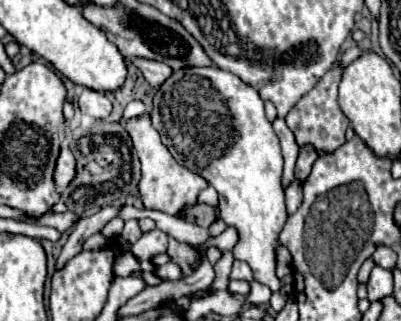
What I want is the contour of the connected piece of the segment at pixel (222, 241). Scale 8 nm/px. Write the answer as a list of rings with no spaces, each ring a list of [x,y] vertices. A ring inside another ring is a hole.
[[[228,227],[222,235],[210,237],[210,239],[208,239],[204,245],[200,245],[200,247],[202,247],[202,251],[206,251],[208,245],[216,245],[216,247],[220,247],[220,249],[224,249],[224,251],[232,251],[234,245],[236,245],[236,241],[238,241],[238,231],[236,231],[234,227]]]

